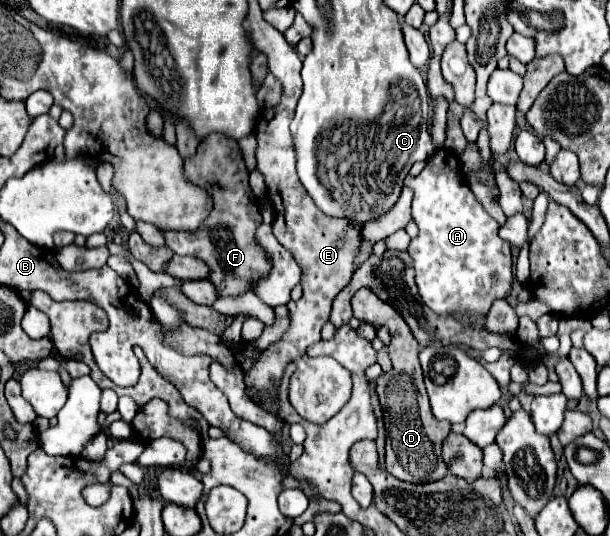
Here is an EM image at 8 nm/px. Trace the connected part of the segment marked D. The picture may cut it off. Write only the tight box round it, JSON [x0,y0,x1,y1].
[352,288,450,482]

